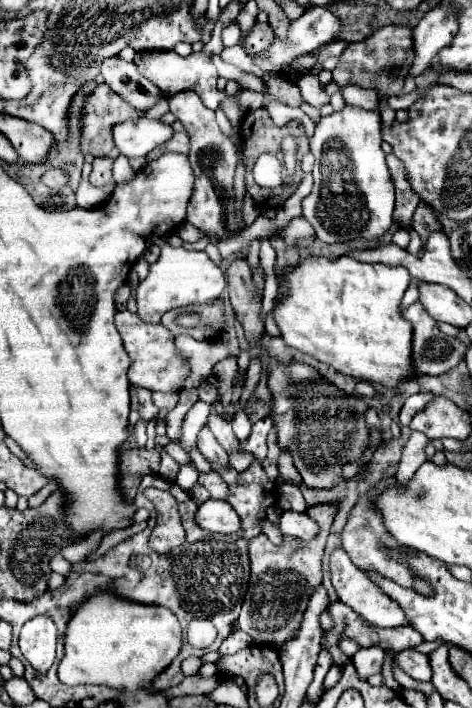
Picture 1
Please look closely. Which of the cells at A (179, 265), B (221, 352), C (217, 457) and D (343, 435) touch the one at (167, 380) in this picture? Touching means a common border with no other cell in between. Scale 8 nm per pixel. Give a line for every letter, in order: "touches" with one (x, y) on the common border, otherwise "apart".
A: touches (145, 322)
B: touches (184, 361)
C: apart
D: apart

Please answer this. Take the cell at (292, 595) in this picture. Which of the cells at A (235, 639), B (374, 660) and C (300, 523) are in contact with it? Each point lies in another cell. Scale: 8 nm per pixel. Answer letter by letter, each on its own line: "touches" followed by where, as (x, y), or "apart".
A: touches (245, 632)
B: apart
C: touches (314, 535)

